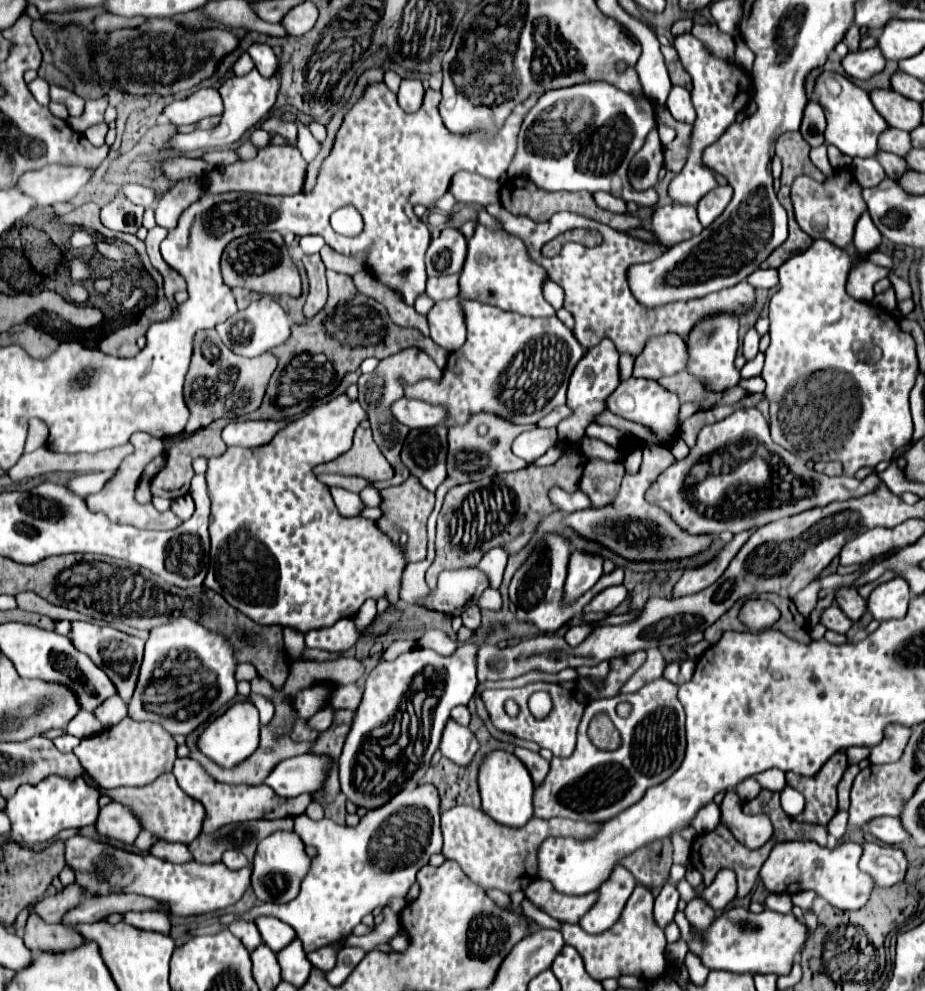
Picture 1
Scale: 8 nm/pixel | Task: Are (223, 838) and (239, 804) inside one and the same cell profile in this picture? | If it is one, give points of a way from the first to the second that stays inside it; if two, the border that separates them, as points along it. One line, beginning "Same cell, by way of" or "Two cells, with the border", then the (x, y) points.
Two cells, with the border (201, 832), (205, 834), (215, 833), (223, 826), (249, 820), (293, 818)

